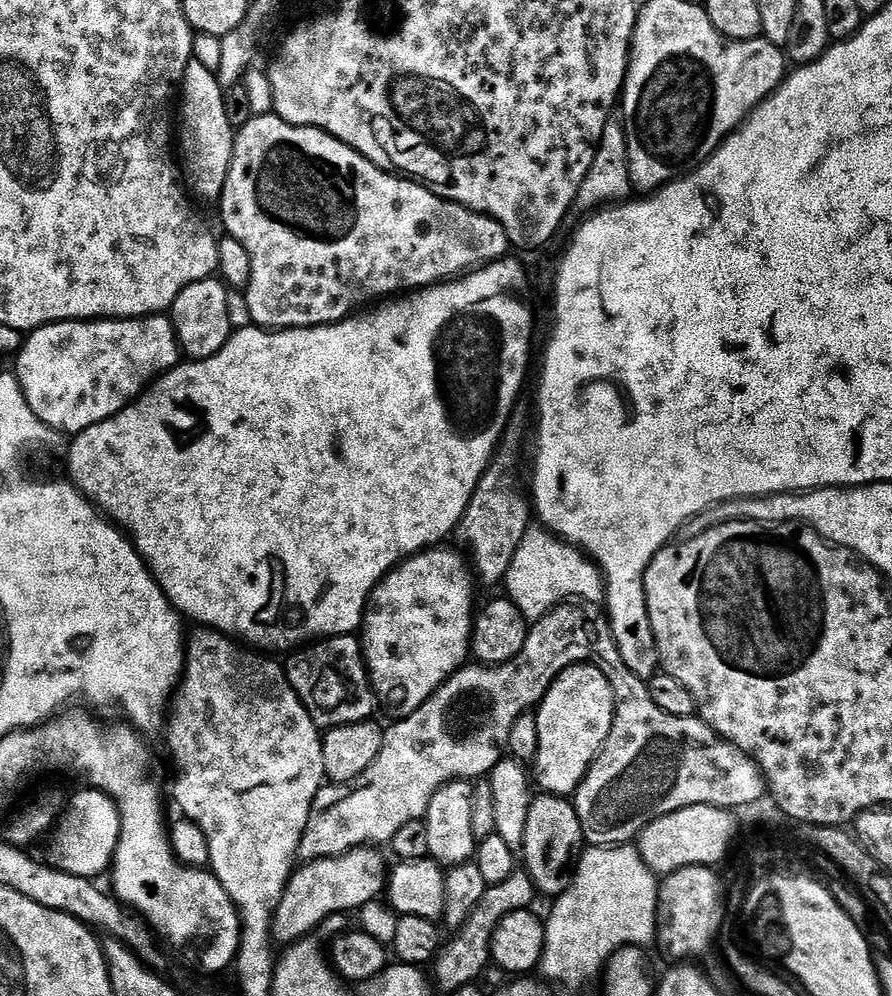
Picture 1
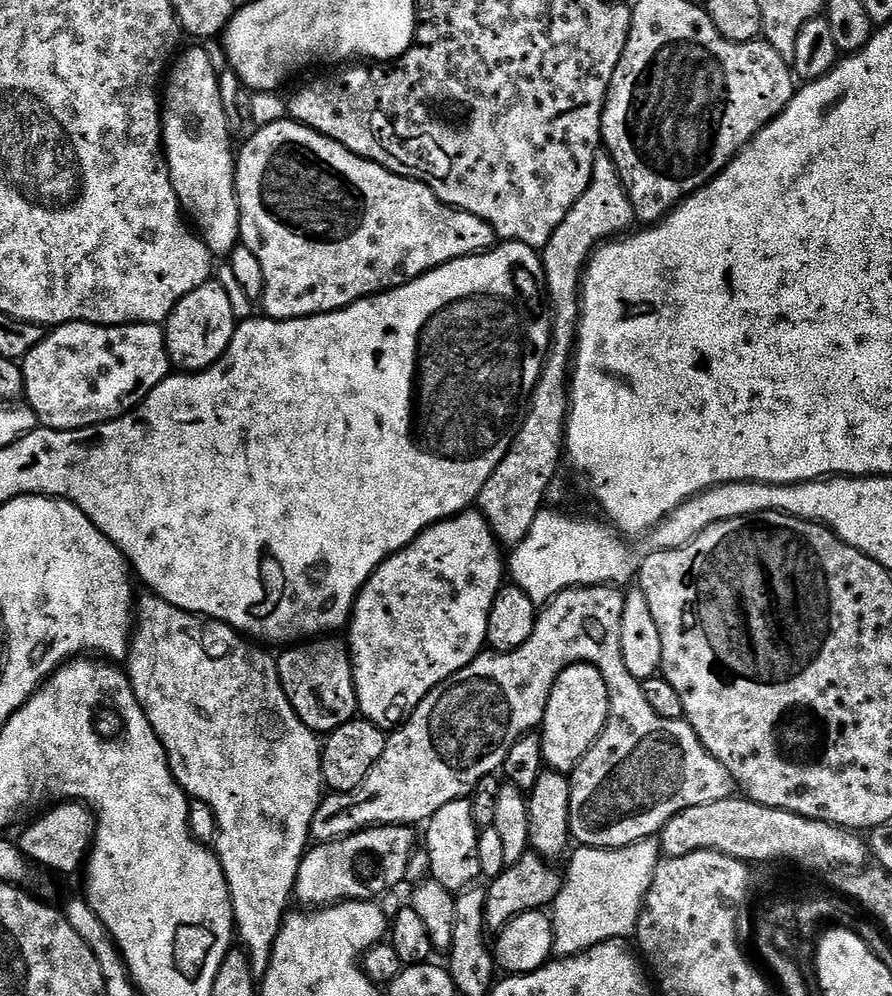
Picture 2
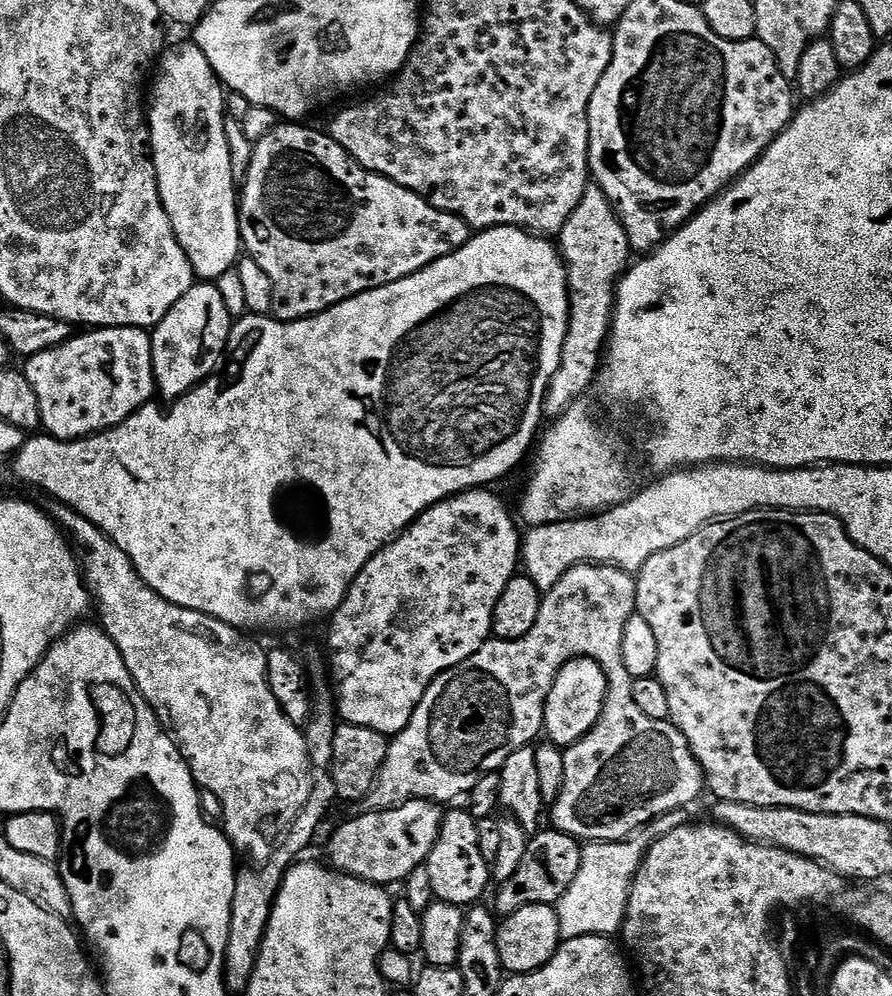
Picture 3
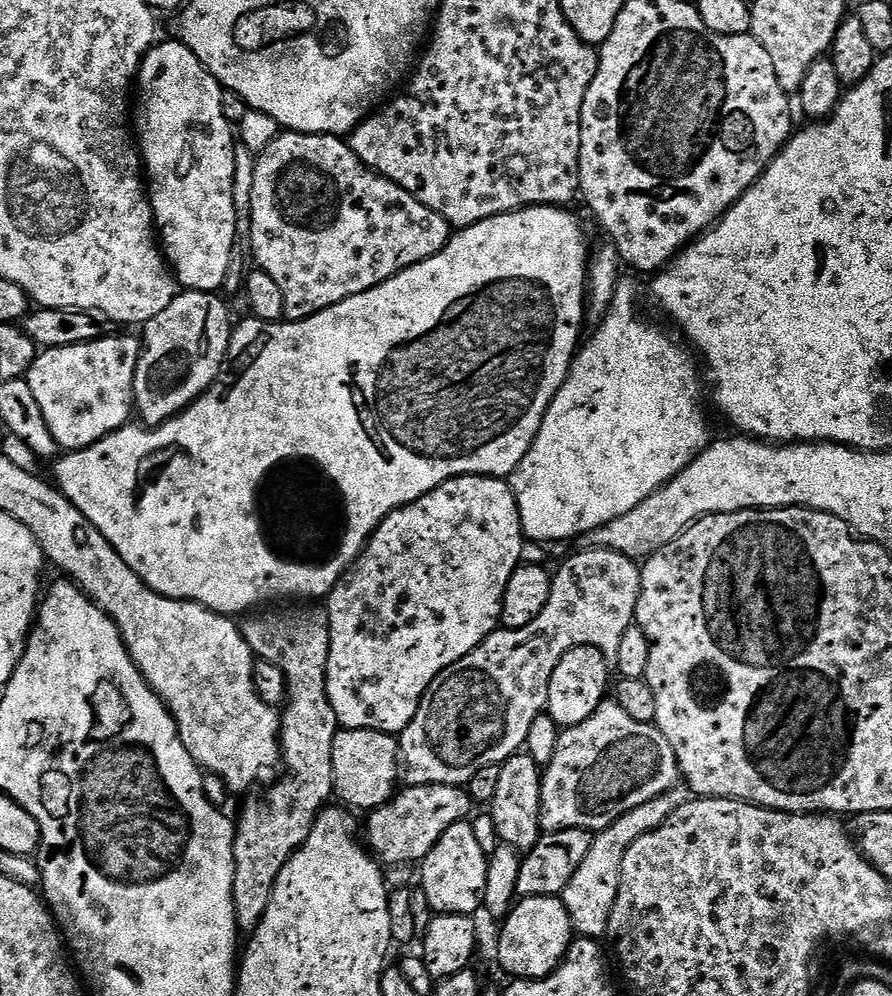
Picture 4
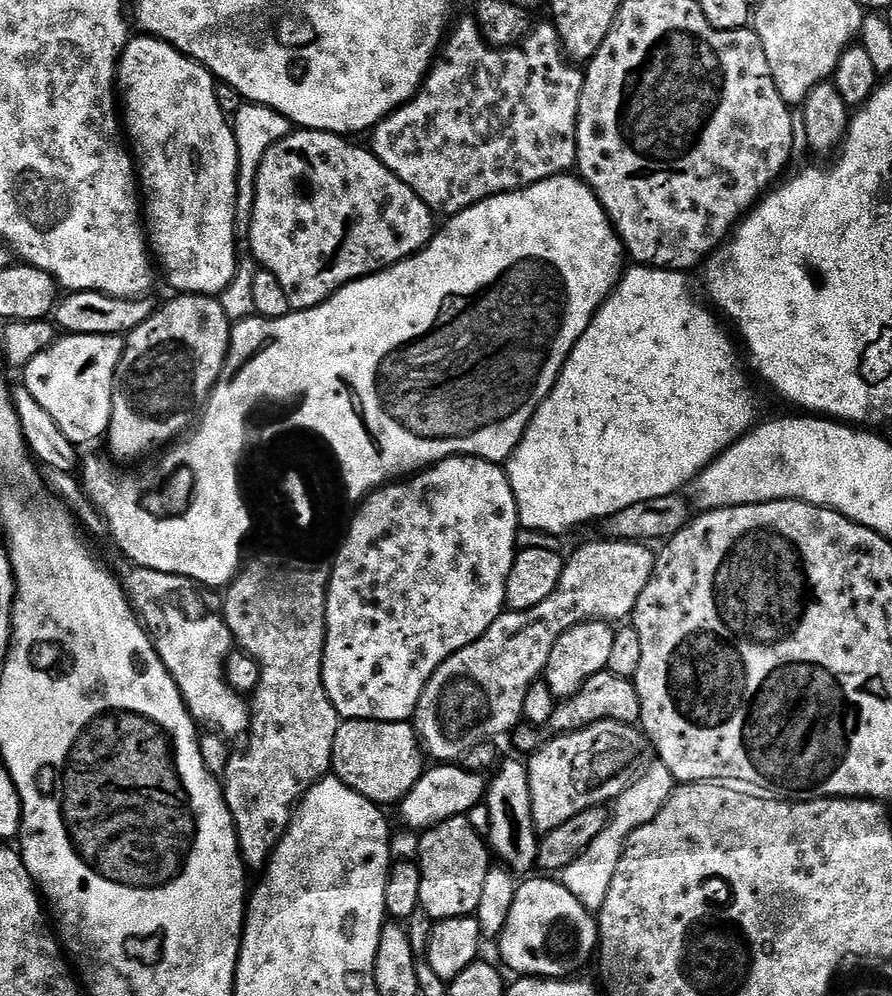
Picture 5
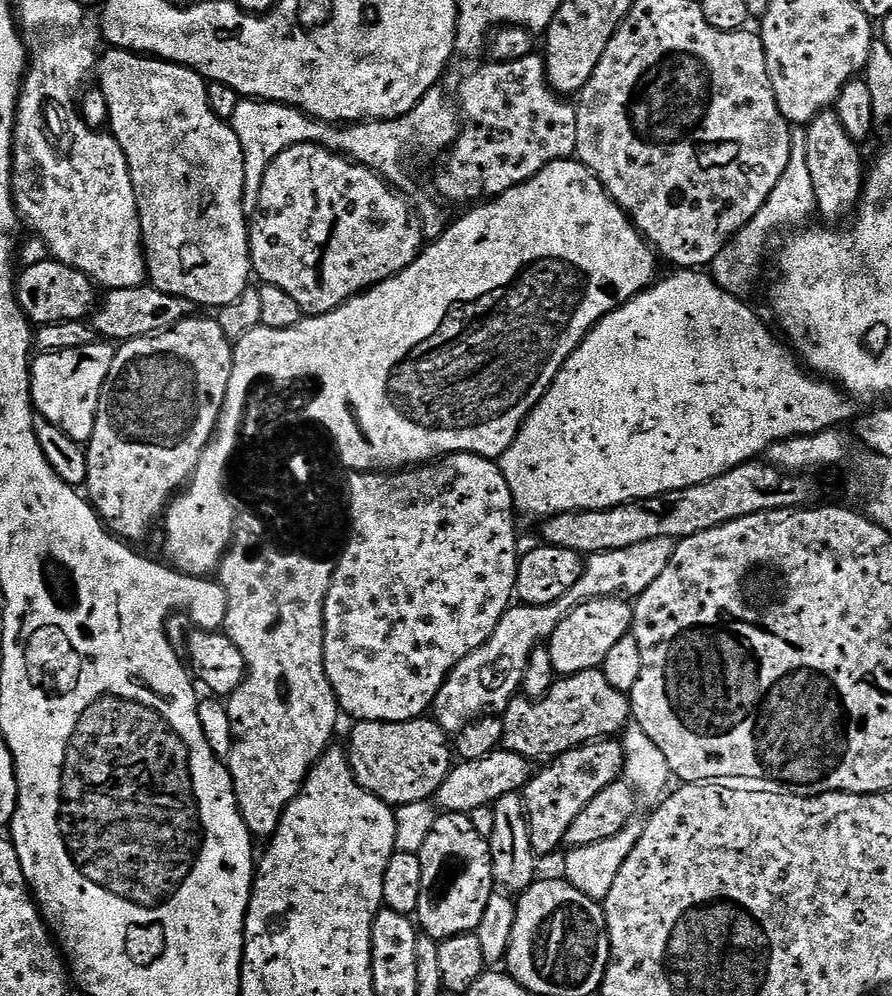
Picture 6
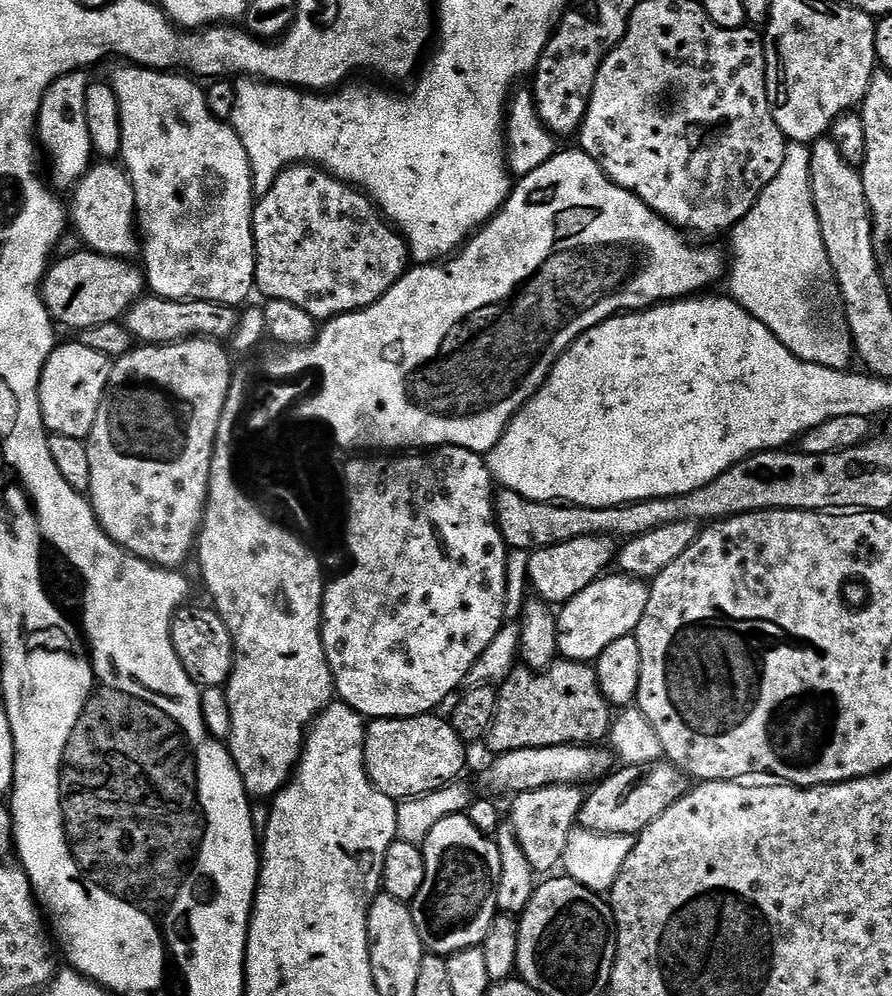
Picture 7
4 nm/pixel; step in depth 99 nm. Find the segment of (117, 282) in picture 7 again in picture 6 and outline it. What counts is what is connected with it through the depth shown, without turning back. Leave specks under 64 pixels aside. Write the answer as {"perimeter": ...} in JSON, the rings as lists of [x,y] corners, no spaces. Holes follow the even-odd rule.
{"perimeter":[[[49,258],[38,265],[25,267],[21,272],[21,276],[19,273],[16,280],[16,300],[33,325],[43,326],[67,320],[84,320],[97,303],[97,289],[92,279],[58,260]]]}

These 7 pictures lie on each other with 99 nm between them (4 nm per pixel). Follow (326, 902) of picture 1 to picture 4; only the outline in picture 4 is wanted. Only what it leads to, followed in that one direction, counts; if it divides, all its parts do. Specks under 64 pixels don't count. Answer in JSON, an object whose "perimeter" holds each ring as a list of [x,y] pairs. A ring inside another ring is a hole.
{"perimeter":[[[414,784],[405,789],[369,815],[367,847],[388,866],[423,861],[438,838],[451,825],[467,819],[474,808],[469,791],[461,785]]]}

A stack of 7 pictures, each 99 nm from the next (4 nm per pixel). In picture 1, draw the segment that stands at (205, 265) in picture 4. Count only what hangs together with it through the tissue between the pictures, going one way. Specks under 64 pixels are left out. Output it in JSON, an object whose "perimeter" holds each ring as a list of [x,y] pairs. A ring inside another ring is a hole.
{"perimeter":[[[193,58],[178,85],[178,148],[184,151],[182,172],[193,193],[196,191],[204,200],[219,201],[230,170],[233,143],[234,129],[226,116],[224,90],[219,86],[217,73],[200,58]]]}

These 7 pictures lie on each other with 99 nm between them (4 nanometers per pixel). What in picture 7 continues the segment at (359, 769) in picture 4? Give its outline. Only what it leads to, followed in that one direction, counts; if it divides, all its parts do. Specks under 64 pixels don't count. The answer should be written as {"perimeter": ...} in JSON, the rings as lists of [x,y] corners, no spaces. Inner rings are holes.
{"perimeter":[[[440,714],[411,716],[401,720],[372,720],[364,729],[364,768],[374,787],[382,790],[382,794],[386,794],[391,800],[397,802],[413,800],[461,779],[464,748],[465,741],[458,738],[451,723],[445,717],[443,720]]]}

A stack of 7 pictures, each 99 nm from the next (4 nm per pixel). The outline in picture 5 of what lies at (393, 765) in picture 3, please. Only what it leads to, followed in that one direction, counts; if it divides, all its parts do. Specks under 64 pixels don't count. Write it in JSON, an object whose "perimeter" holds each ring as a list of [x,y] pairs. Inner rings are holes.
{"perimeter":[[[615,538],[607,541],[609,544],[584,544],[571,557],[567,557],[564,573],[560,575],[559,586],[552,593],[550,599],[546,602],[540,602],[538,606],[534,606],[525,612],[513,612],[505,610],[501,612],[500,617],[493,622],[490,630],[486,630],[486,634],[482,634],[482,638],[478,638],[470,646],[466,646],[462,650],[458,650],[446,662],[442,662],[442,666],[438,666],[438,670],[430,678],[430,682],[426,686],[426,690],[422,694],[422,698],[416,707],[416,714],[414,717],[414,727],[417,736],[420,737],[420,743],[429,757],[433,756],[433,761],[436,762],[460,762],[468,755],[468,752],[474,750],[474,746],[479,744],[487,744],[489,742],[499,741],[499,736],[507,737],[509,734],[521,727],[524,720],[524,707],[526,706],[526,698],[528,691],[533,684],[537,683],[543,677],[546,666],[550,662],[550,650],[554,650],[554,642],[558,642],[558,638],[562,638],[564,632],[568,632],[576,624],[583,624],[585,622],[592,622],[599,618],[604,622],[613,622],[612,620],[620,620],[624,615],[635,613],[636,603],[642,594],[642,590],[647,586],[648,579],[652,576],[654,567],[654,552],[651,552],[649,545],[644,542],[629,542],[627,540],[618,540]],[[603,720],[577,732],[556,734],[551,738],[549,744],[548,741],[541,743],[526,760],[534,826],[540,834],[558,830],[558,826],[591,808],[611,805],[636,779],[640,759],[650,748],[648,737],[637,725],[613,720]]]}

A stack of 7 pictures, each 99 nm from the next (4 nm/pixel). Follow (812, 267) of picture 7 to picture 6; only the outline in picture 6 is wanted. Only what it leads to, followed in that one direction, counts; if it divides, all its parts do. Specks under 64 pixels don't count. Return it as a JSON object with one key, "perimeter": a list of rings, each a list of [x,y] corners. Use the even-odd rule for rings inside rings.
{"perimeter":[[[796,126],[792,129],[790,162],[786,162],[786,170],[782,178],[778,178],[778,186],[770,190],[770,198],[766,198],[762,210],[758,210],[758,214],[754,214],[754,218],[750,218],[750,222],[746,222],[746,226],[742,226],[742,230],[738,230],[738,234],[729,240],[722,254],[714,258],[710,275],[716,285],[732,296],[750,291],[760,280],[760,263],[764,260],[764,247],[767,246],[768,239],[779,228],[788,228],[791,224],[807,225],[807,220],[815,212],[814,185],[810,179],[810,169],[806,167],[806,131],[803,127]]]}

